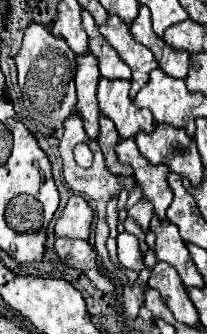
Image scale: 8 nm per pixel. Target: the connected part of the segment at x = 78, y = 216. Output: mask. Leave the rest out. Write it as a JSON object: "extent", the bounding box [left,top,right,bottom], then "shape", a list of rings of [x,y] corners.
{"extent":[55,196,93,238],"shape":[[[71,196],[55,224],[55,234],[67,238],[89,238],[91,222],[93,210],[89,208],[89,204],[81,196]]]}

